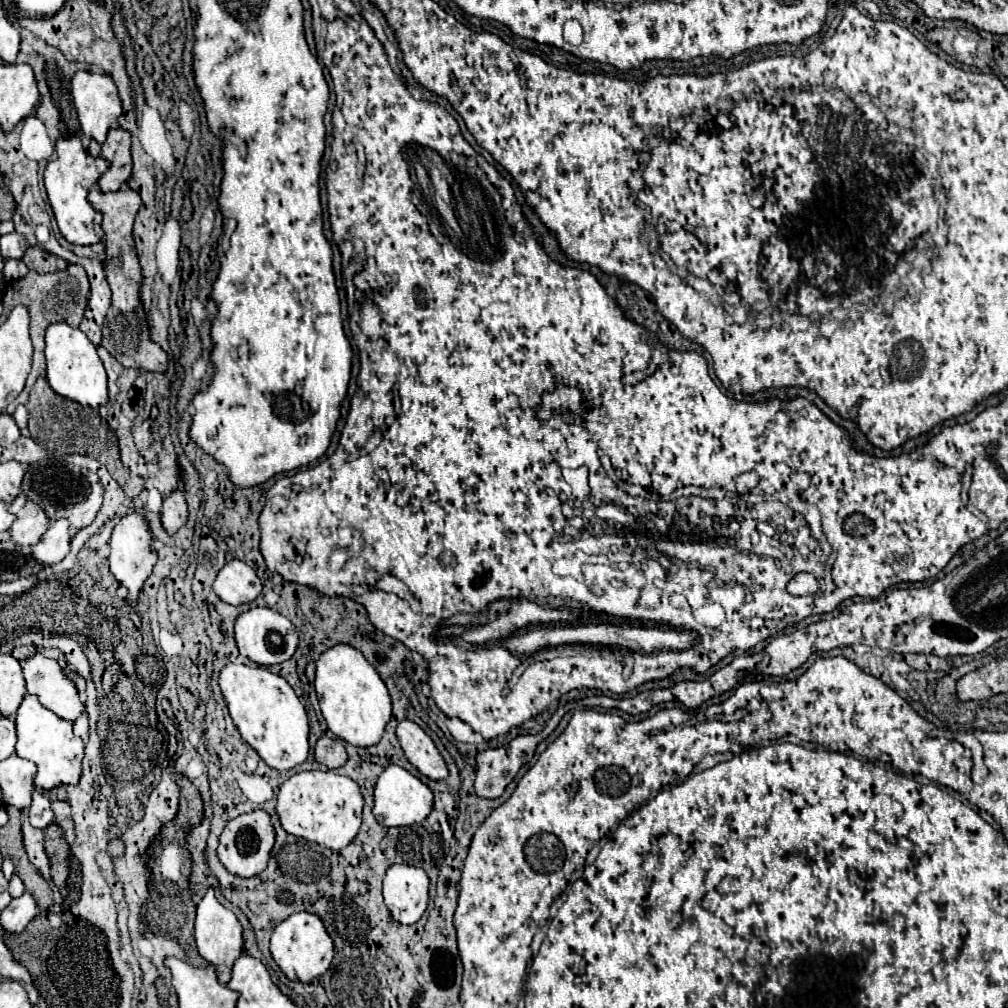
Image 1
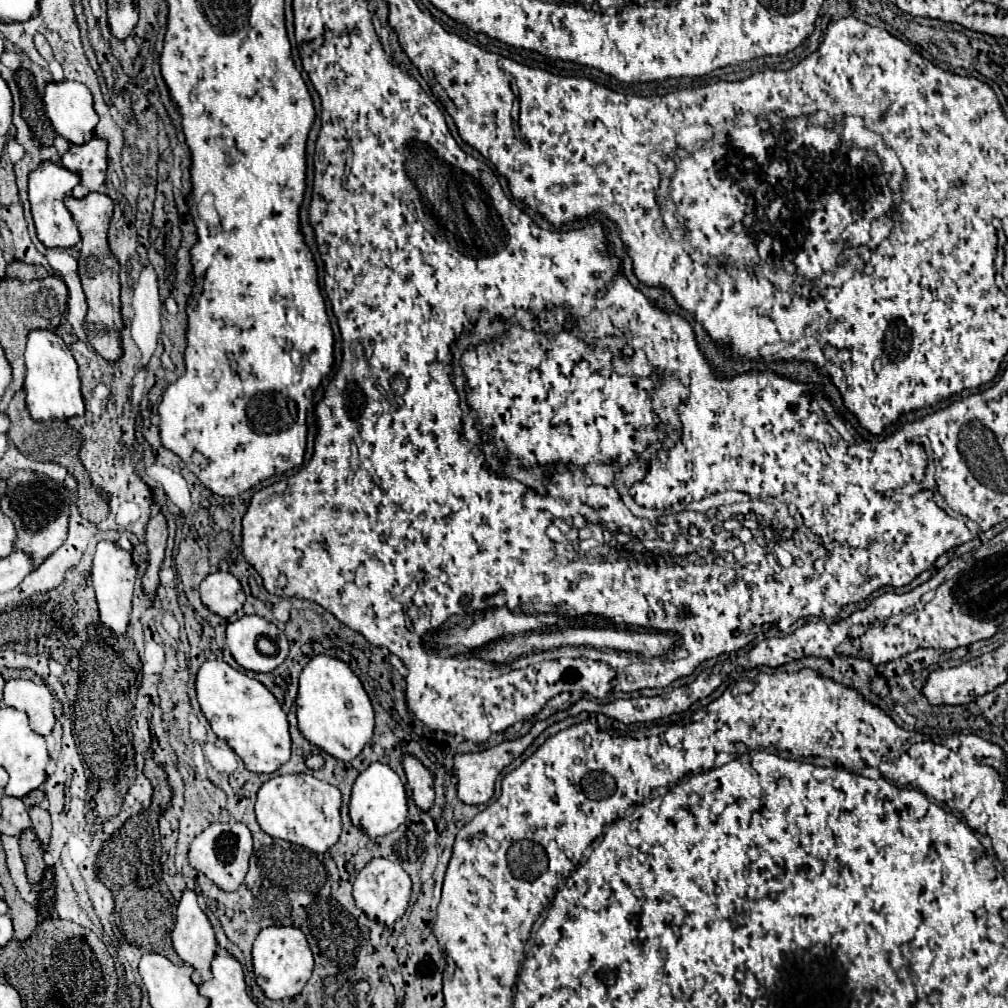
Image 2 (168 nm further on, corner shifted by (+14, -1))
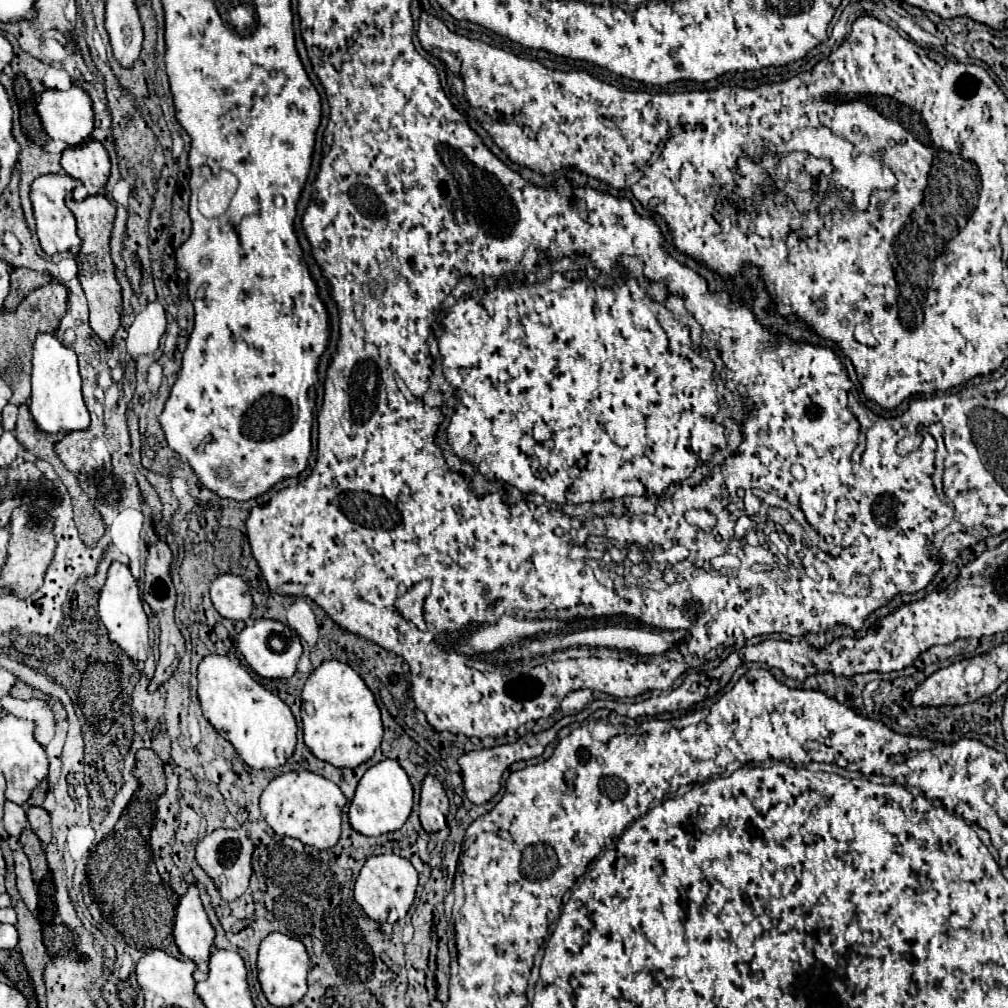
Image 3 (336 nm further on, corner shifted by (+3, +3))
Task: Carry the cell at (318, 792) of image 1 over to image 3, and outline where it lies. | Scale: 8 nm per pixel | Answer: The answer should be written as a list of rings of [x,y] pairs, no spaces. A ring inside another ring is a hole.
[[[287,772],[271,780],[271,784],[261,794],[261,814],[265,822],[279,836],[291,836],[307,846],[327,850],[333,848],[341,836],[341,810],[345,806],[345,796],[337,784],[313,772]]]

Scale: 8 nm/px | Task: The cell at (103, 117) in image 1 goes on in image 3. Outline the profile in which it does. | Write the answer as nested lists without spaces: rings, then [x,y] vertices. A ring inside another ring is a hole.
[[[71,86],[69,90],[45,90],[37,100],[37,116],[51,140],[77,146],[93,132],[93,110],[89,96]]]

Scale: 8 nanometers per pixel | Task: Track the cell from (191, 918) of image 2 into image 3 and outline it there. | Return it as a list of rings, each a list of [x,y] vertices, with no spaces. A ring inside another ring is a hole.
[[[189,886],[185,896],[177,904],[173,938],[179,952],[197,964],[193,978],[197,982],[205,980],[215,930],[207,920],[207,914],[199,900],[199,890],[195,886]]]

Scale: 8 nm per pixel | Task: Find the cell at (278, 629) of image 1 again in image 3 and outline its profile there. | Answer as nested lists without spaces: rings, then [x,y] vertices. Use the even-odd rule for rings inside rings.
[[[255,620],[253,624],[247,624],[245,630],[239,634],[237,638],[237,646],[243,654],[243,658],[249,662],[249,666],[263,678],[271,678],[271,680],[285,680],[291,678],[297,670],[297,662],[303,654],[299,636],[285,624],[277,622],[277,620]]]

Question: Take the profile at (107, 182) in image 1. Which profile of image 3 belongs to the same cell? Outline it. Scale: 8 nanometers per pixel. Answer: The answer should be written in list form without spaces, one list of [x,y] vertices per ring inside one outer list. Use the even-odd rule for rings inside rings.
[[[87,140],[77,148],[65,148],[61,154],[61,168],[75,180],[81,182],[73,190],[73,200],[83,200],[87,196],[101,194],[109,178],[109,156],[101,142]]]

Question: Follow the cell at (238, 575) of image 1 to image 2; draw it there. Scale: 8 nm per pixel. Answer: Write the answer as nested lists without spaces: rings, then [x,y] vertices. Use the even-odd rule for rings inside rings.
[[[224,570],[212,572],[202,580],[200,598],[208,610],[224,618],[242,610],[242,604],[246,600],[240,582]]]

